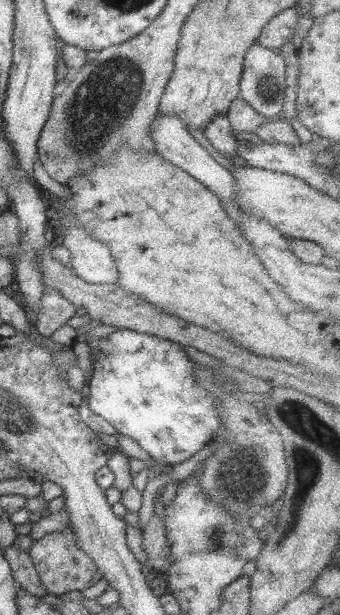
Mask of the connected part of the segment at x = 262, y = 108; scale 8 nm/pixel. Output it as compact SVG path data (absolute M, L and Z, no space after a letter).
M257 41L247 49L243 66L239 97L266 120L281 116L284 98L286 98L286 62L282 55L282 48L269 48L260 45Z

